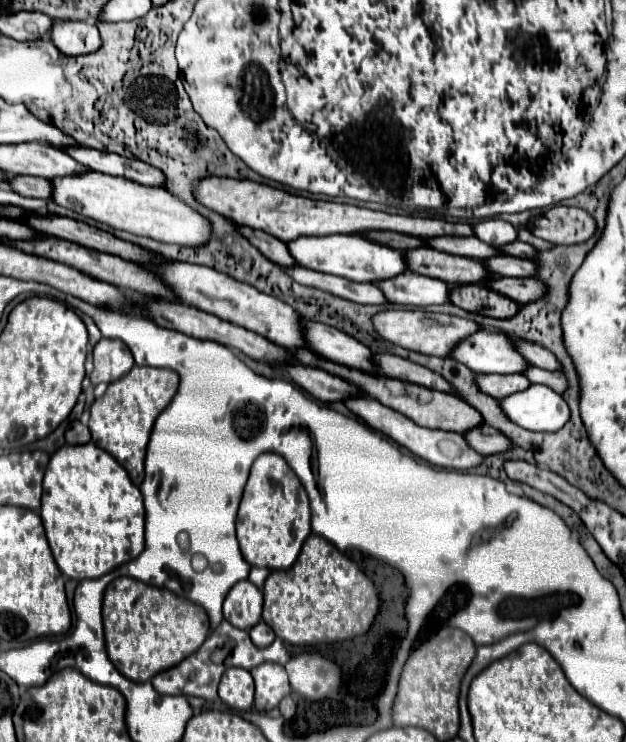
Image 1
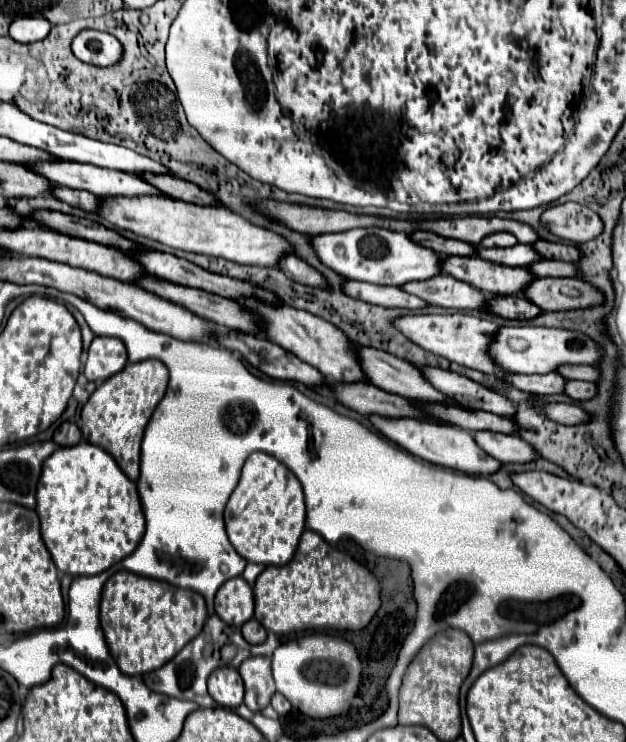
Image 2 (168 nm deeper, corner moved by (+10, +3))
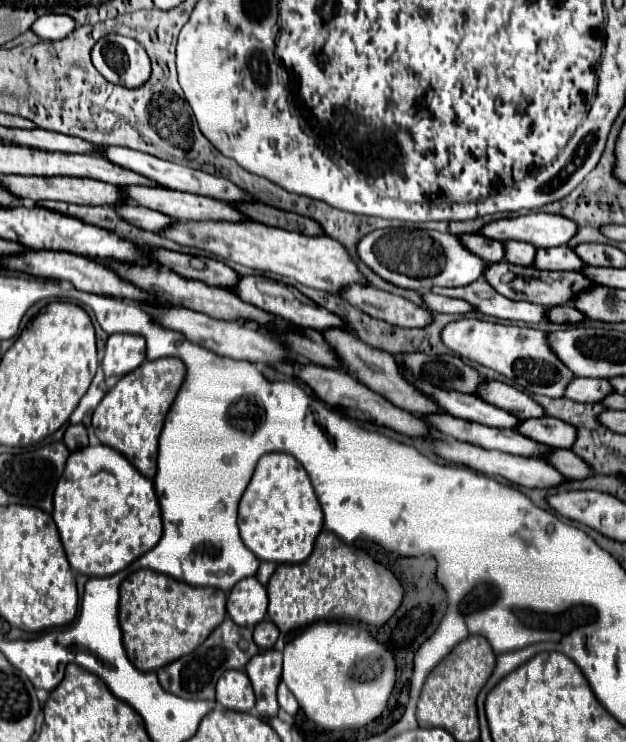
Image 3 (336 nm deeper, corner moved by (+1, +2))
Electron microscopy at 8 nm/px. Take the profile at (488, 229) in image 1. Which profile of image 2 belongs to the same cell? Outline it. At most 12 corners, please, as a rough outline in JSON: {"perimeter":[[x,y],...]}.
{"perimeter":[[508,232],[490,234],[482,240],[486,248],[510,248],[518,240]]}

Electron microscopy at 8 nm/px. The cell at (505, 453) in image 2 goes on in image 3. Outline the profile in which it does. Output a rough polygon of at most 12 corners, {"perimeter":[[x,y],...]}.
{"perimeter":[[549,447],[543,461],[565,477],[589,477],[591,469],[571,449]]}

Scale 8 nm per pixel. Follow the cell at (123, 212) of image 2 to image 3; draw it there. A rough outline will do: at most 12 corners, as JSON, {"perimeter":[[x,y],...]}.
{"perimeter":[[177,219],[161,235],[337,293],[365,285],[325,235]]}

